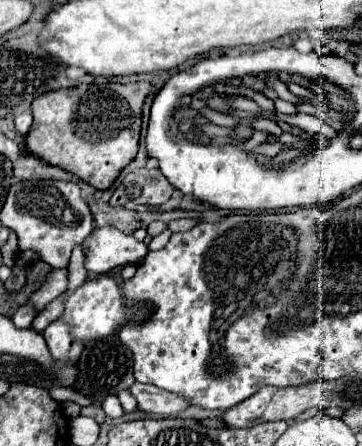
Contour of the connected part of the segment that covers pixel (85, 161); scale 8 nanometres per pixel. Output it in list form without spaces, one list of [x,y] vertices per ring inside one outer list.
[[[93,83],[39,95],[33,105],[33,125],[25,137],[31,155],[61,167],[95,189],[109,189],[125,165],[137,155],[141,109],[151,83]]]

